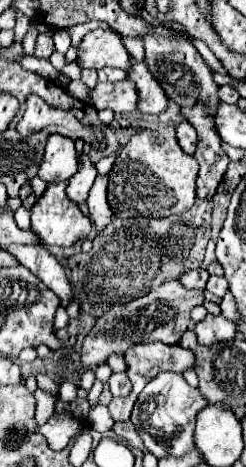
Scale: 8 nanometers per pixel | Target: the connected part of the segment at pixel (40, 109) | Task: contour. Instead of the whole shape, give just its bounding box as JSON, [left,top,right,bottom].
[17,94,81,136]

